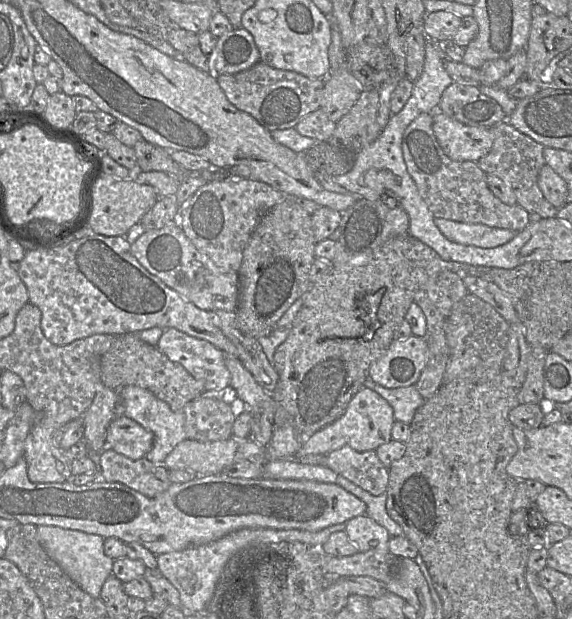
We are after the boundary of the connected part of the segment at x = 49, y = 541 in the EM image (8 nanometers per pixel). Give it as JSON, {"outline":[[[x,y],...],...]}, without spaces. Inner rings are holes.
{"outline":[[[36,526],[37,538],[48,556],[86,593],[99,598],[105,580],[112,574],[114,560],[104,553],[104,539],[96,534],[57,526]]]}

